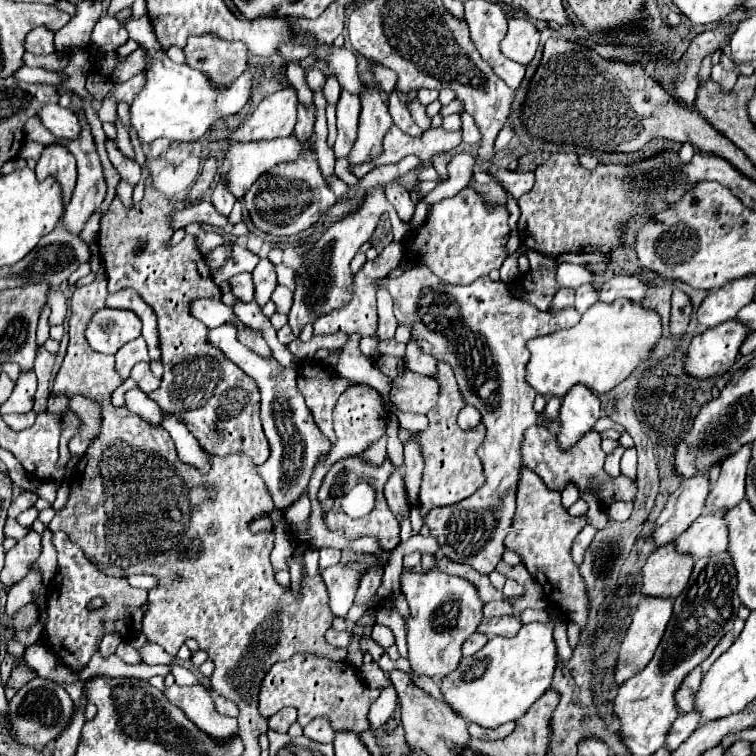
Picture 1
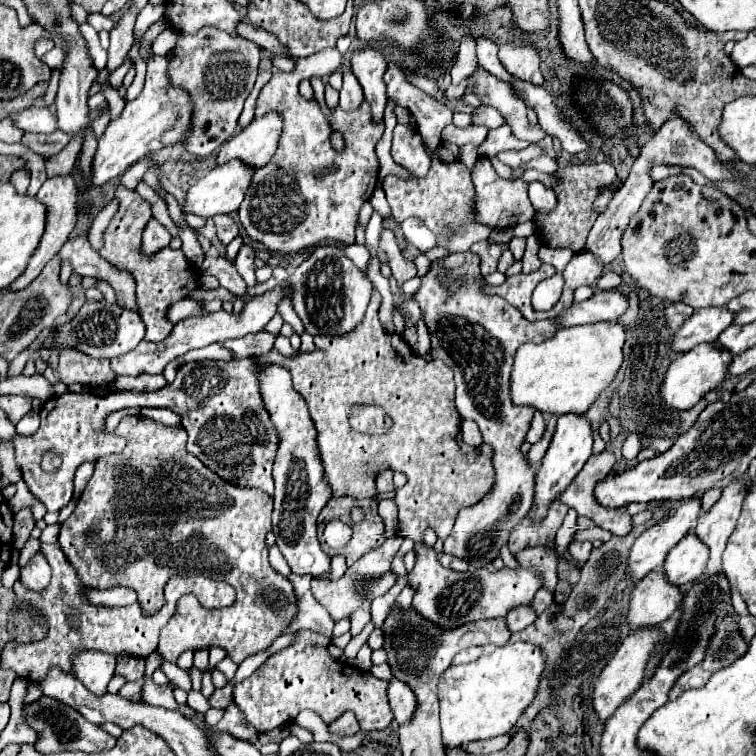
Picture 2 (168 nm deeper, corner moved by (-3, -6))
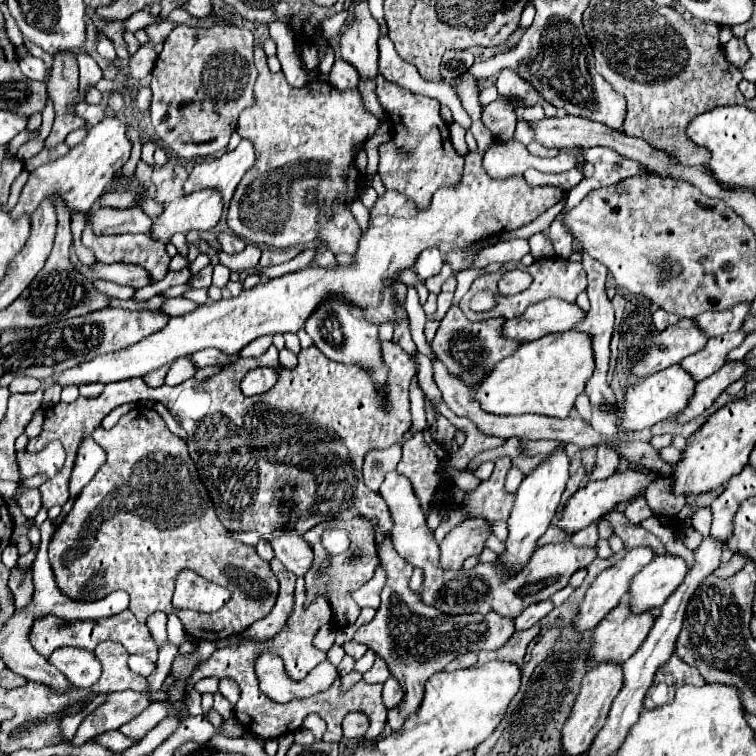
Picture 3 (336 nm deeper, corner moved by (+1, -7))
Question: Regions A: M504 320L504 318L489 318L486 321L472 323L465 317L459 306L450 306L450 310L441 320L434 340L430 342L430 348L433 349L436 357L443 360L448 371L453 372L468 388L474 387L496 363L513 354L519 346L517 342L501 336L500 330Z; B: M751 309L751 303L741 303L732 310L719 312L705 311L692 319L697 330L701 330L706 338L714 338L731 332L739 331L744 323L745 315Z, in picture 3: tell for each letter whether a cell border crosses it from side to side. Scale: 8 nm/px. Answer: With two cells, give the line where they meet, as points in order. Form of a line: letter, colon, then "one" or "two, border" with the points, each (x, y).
A: one
B: one

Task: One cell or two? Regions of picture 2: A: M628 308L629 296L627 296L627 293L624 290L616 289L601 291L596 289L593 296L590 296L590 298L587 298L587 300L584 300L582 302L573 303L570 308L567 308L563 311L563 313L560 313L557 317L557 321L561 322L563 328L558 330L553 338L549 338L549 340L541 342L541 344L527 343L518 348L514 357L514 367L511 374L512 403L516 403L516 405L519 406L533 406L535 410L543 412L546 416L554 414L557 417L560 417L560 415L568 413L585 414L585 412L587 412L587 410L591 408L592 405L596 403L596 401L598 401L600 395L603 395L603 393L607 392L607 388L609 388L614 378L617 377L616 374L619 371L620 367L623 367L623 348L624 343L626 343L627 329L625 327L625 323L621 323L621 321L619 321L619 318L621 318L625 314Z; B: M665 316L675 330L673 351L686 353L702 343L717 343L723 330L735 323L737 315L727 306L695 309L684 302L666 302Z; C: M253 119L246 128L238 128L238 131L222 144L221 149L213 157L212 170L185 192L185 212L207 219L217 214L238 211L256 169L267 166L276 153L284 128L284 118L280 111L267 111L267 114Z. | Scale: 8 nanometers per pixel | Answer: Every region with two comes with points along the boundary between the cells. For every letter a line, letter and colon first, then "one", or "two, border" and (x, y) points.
A: two, border (618, 321), (602, 320), (563, 327)
B: two, border (694, 308), (687, 319), (675, 331)
C: two, border (214, 163), (221, 163), (233, 157), (238, 157), (256, 168)

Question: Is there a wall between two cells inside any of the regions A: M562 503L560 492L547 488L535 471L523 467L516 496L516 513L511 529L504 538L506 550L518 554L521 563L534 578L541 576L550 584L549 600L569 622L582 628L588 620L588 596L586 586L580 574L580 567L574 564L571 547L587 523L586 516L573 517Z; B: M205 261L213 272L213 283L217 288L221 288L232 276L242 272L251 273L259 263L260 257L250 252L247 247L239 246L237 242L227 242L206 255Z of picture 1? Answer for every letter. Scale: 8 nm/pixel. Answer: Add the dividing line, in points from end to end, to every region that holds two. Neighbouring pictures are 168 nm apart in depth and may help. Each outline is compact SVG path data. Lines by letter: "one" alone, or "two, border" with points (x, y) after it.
A: one
B: two, border (232, 242), (230, 253), (213, 272)

